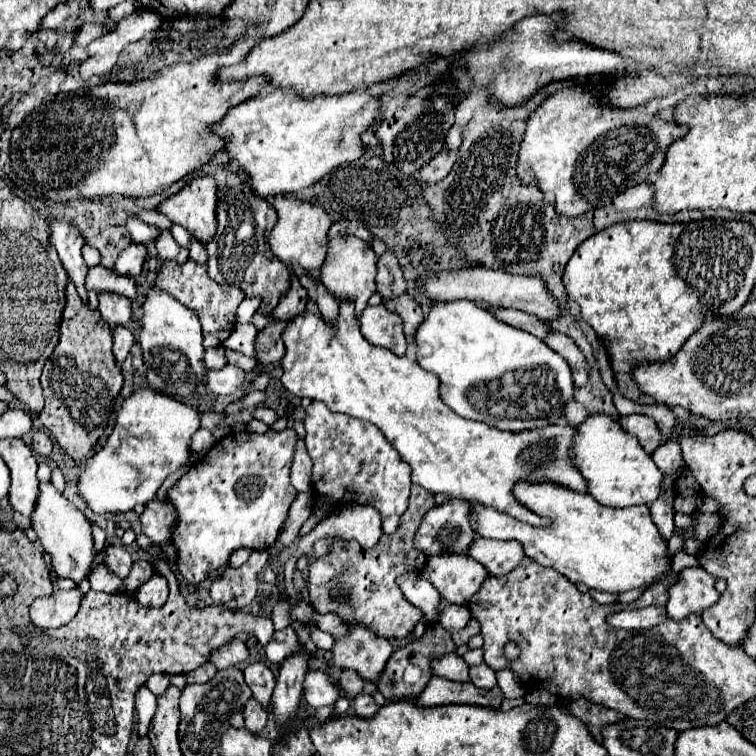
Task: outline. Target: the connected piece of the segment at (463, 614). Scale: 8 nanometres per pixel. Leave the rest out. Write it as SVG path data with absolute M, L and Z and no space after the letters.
M448 606L444 612L442 612L442 616L440 616L440 624L450 632L450 634L454 634L454 632L460 632L466 624L468 624L468 620L470 620L470 610L468 610L468 606Z

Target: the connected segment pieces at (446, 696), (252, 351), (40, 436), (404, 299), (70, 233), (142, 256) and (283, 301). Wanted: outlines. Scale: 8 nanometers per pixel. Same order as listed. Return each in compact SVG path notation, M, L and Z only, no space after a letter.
M434 676L424 692L414 700L418 708L432 708L442 704L478 704L498 708L502 704L502 690L494 686L492 690L480 690L474 684L452 682L442 676Z
M236 324L232 334L228 336L228 340L224 340L224 348L238 350L238 352L242 352L246 356L252 356L256 360L258 358L256 348L254 348L256 334L258 334L258 330L252 324Z
M36 432L34 440L32 440L32 448L34 448L34 452L38 456L48 458L52 454L52 440L50 440L50 436L44 434L44 432Z
M402 294L400 298L394 298L392 302L386 302L384 306L386 306L390 312L398 314L398 316L404 320L406 340L408 340L408 342L414 342L416 330L418 330L418 326L424 322L424 314L422 314L420 304L418 304L412 296Z
M50 218L48 222L50 222L50 230L52 230L50 242L58 250L58 256L62 260L70 280L74 282L82 302L88 304L88 292L86 292L86 286L84 286L88 266L84 264L84 258L82 258L84 238L80 236L80 232L74 226L70 226L66 222L58 222L54 218Z
M130 244L122 254L120 258L116 260L116 266L114 270L122 276L140 276L142 274L142 266L144 266L144 260L148 258L148 248L144 244Z
M292 270L292 286L290 286L290 290L284 294L284 298L280 298L280 302L278 302L276 310L272 312L272 316L274 316L274 318L282 318L282 320L294 318L294 316L302 314L306 300L308 300L306 288L302 288L302 284L298 282L298 276L296 276L294 270Z

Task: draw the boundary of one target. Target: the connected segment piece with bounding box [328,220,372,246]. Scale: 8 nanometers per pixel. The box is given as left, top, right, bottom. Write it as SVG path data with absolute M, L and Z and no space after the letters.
M356 220L332 224L328 236L330 236L330 238L336 238L336 236L358 236L358 238L362 238L368 246L372 246L372 234L364 228L364 224L360 224L360 222L356 222Z

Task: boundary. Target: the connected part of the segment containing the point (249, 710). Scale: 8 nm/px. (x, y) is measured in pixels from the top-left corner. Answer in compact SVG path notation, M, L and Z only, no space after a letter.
M252 698L248 702L248 706L244 706L244 722L246 722L246 728L254 734L260 734L266 726L266 720L268 720L268 712Z

